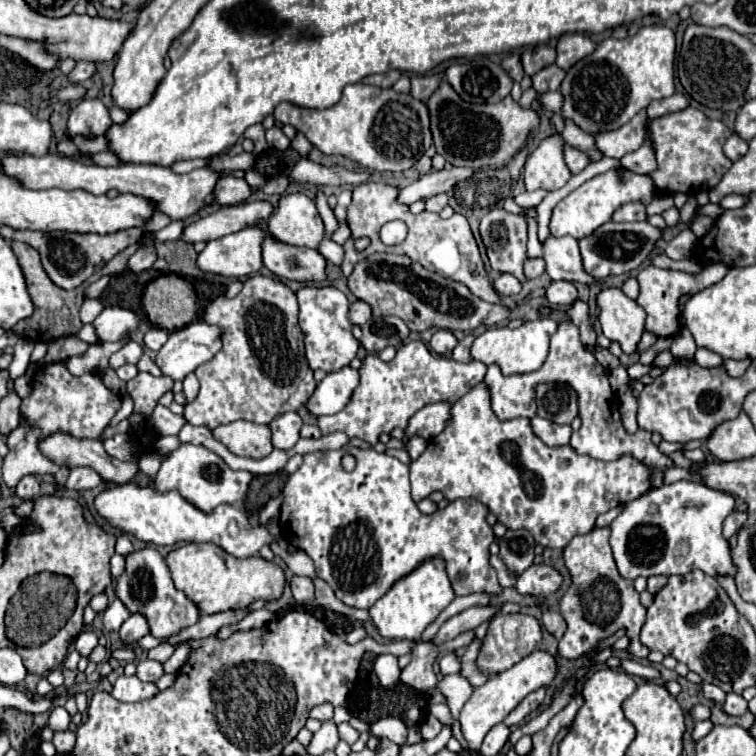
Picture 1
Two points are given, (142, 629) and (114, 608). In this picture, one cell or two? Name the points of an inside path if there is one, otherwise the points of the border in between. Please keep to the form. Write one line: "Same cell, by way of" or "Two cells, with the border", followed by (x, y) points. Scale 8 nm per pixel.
Two cells, with the border (118, 632), (122, 623), (131, 614)

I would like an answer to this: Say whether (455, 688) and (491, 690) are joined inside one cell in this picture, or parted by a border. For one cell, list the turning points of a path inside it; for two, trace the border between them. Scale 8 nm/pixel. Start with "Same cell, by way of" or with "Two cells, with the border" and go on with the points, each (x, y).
Two cells, with the border (469, 751), (468, 743), (466, 743), (466, 739), (464, 739), (461, 732), (459, 714), (465, 702), (472, 696), (475, 688)

